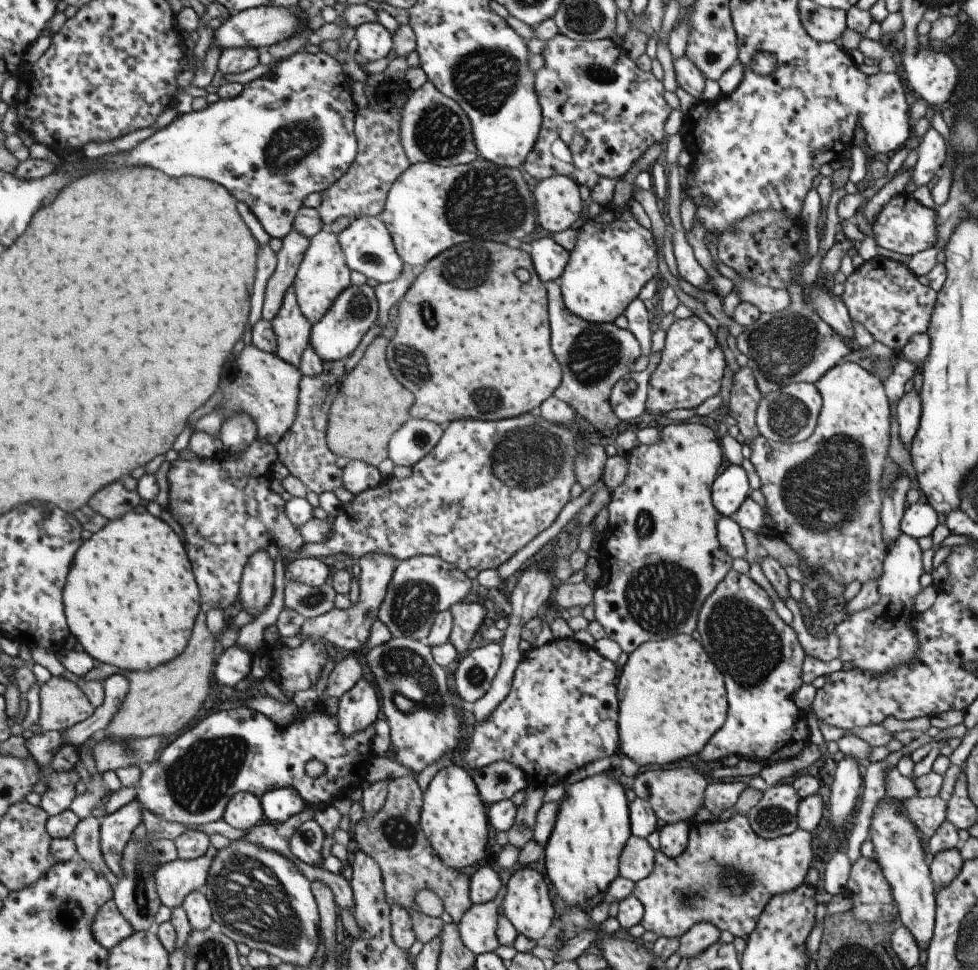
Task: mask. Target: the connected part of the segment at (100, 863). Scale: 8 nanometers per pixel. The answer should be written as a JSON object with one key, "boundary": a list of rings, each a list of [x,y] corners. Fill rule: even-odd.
{"boundary":[[[92,814],[88,818],[80,819],[73,828],[70,838],[75,844],[77,857],[89,862],[91,869],[103,875],[113,889],[117,877],[107,868],[99,852],[100,818],[101,816],[97,818]]]}

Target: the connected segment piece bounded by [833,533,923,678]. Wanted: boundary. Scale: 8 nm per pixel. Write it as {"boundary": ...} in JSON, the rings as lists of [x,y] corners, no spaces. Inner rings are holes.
{"boundary":[[[901,533],[886,550],[881,576],[876,579],[877,600],[837,624],[834,634],[838,638],[840,662],[851,662],[853,670],[869,672],[869,676],[885,676],[901,664],[913,662],[917,656],[917,636],[913,630],[918,613],[914,610],[915,596],[921,592],[919,577],[923,572],[921,550],[917,540]]]}

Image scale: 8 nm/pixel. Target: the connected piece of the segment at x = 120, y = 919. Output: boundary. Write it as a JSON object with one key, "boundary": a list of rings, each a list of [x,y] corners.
{"boundary":[[[112,899],[107,900],[93,918],[93,938],[110,950],[134,933],[129,920],[117,911]]]}

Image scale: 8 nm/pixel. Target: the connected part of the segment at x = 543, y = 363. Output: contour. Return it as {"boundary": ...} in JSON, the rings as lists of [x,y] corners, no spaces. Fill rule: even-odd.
{"boundary":[[[467,242],[467,244],[457,244],[449,250],[439,252],[429,263],[423,266],[423,272],[417,275],[409,286],[403,299],[398,303],[397,326],[395,326],[395,336],[389,340],[385,350],[385,362],[391,376],[405,386],[413,394],[413,404],[409,408],[409,416],[415,419],[424,419],[439,424],[442,429],[447,427],[453,420],[497,421],[507,418],[515,418],[521,414],[527,414],[530,410],[539,407],[549,396],[553,395],[555,388],[561,382],[560,365],[555,360],[550,350],[549,324],[547,324],[547,298],[544,284],[539,280],[531,260],[522,248],[509,248],[505,244],[495,244],[495,242]],[[523,268],[527,270],[531,279],[529,282],[519,282],[515,277],[515,270]]]}

